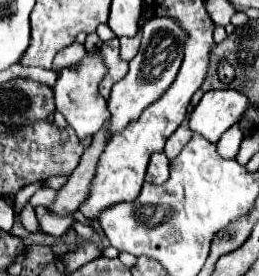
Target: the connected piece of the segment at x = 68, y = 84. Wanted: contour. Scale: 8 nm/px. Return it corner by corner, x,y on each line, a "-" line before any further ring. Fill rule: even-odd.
88,53
82,59
82,65
78,69
74,69
74,71
70,71
70,69
62,69
60,71
58,83
54,87
54,93
56,93
56,109
66,117
68,125
76,131
78,139
84,139
88,135
94,135
108,121
106,99
102,95
98,95
98,83
102,81
104,71
106,71
104,61
96,53

